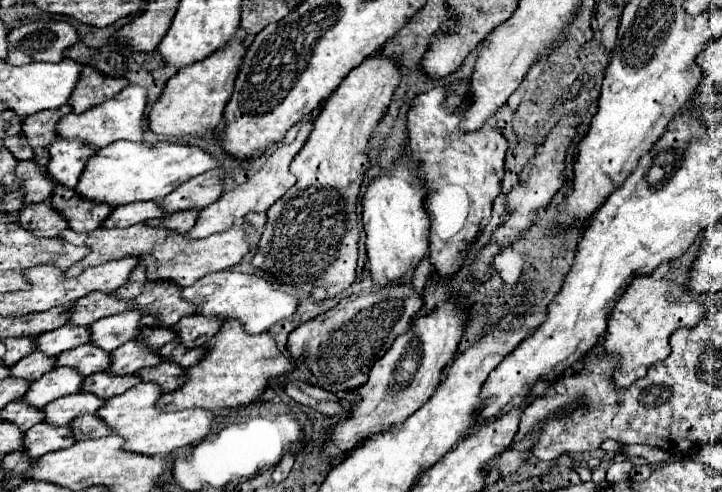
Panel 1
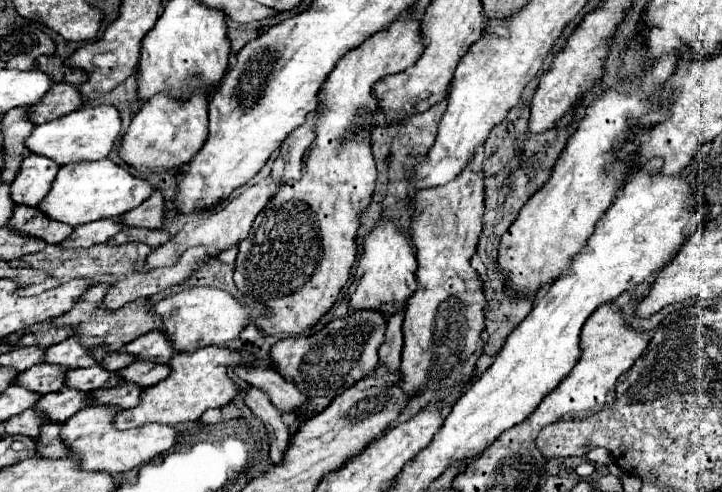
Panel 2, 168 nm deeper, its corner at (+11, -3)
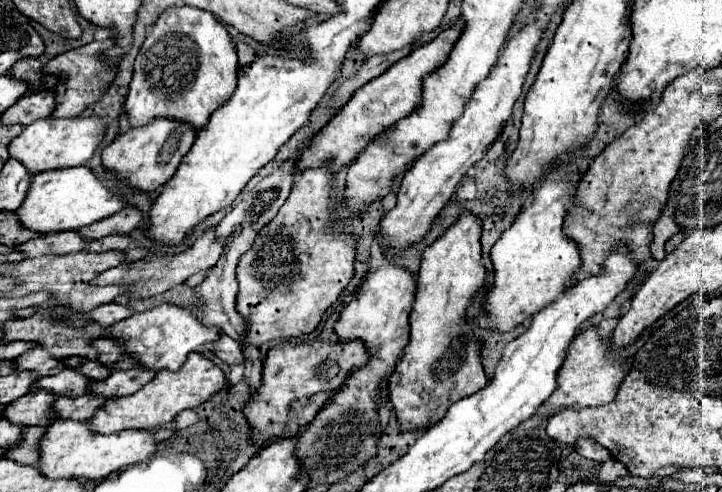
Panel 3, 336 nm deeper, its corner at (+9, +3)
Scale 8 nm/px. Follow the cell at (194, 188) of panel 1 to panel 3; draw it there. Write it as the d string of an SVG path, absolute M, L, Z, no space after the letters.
M123 207L119 213L105 217L105 221L97 221L95 225L87 225L83 229L77 229L81 237L87 241L101 239L107 235L123 235L133 231L141 223L141 213L135 207Z

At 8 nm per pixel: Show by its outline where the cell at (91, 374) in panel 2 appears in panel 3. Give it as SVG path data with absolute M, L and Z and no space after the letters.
M65 369L63 373L51 375L51 377L41 377L39 381L33 383L33 391L49 391L57 397L65 395L65 397L79 397L87 391L87 377L83 377L81 373L77 373L75 369Z

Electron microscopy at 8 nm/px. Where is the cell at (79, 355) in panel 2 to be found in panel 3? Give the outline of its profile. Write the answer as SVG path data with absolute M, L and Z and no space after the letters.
M39 347L29 349L15 359L15 371L35 371L41 377L55 375L63 369L65 367L61 361L55 361L55 357L51 357L49 353L43 353L43 349Z

